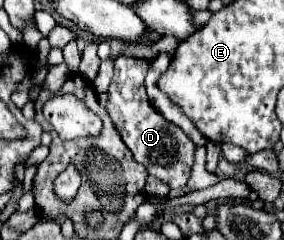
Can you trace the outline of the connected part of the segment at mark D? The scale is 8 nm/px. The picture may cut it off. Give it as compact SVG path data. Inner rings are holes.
M118 55L114 59L114 77L108 87L108 101L106 111L118 129L120 137L124 139L126 147L132 151L134 159L148 169L150 175L164 181L170 189L184 189L194 165L196 145L186 137L186 133L176 127L174 123L166 121L150 103L146 89L144 89L144 75L148 69L146 59Z

